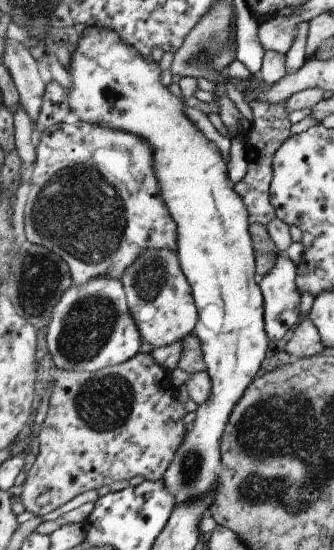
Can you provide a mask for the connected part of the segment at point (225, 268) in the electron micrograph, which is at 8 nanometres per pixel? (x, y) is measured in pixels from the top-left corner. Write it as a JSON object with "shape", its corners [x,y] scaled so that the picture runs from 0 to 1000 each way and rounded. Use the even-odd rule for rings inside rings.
{"shape":[[[263,47],[251,49],[246,60],[231,78],[231,93],[219,93],[216,115],[201,122],[219,151],[207,165],[213,202],[257,224],[407,244],[458,271],[464,320],[482,336],[488,364],[536,415],[533,456],[542,485],[575,516],[584,549],[596,560],[596,585],[581,605],[602,616],[638,705],[623,729],[587,744],[587,762],[566,776],[560,796],[488,867],[536,916],[602,905],[647,884],[647,873],[668,855],[662,798],[695,745],[728,724],[754,693],[763,693],[760,685],[772,682],[784,660],[796,660],[805,651],[808,615],[793,595],[793,547],[769,496],[751,387],[731,360],[683,322],[680,289],[671,289],[662,271],[647,269],[629,251],[575,224],[575,216],[557,213],[551,178],[527,176],[485,151],[491,129],[479,115],[425,100],[407,85],[377,78],[347,55]]]}

